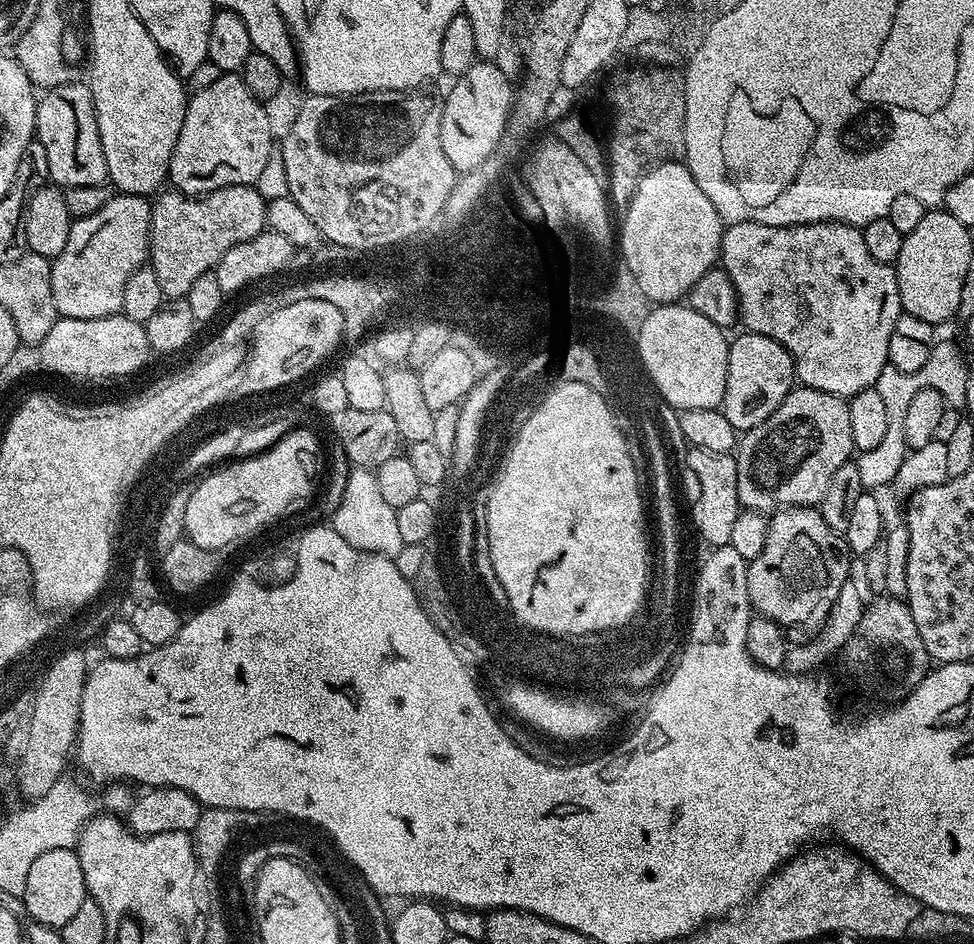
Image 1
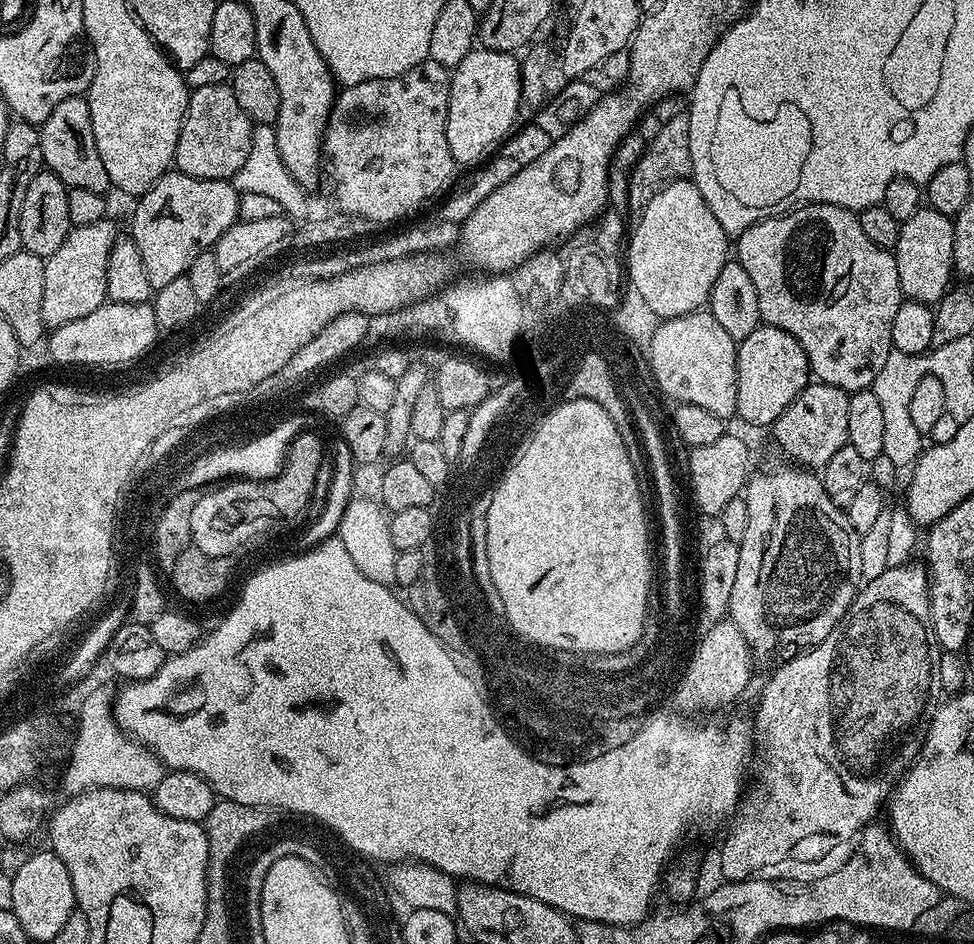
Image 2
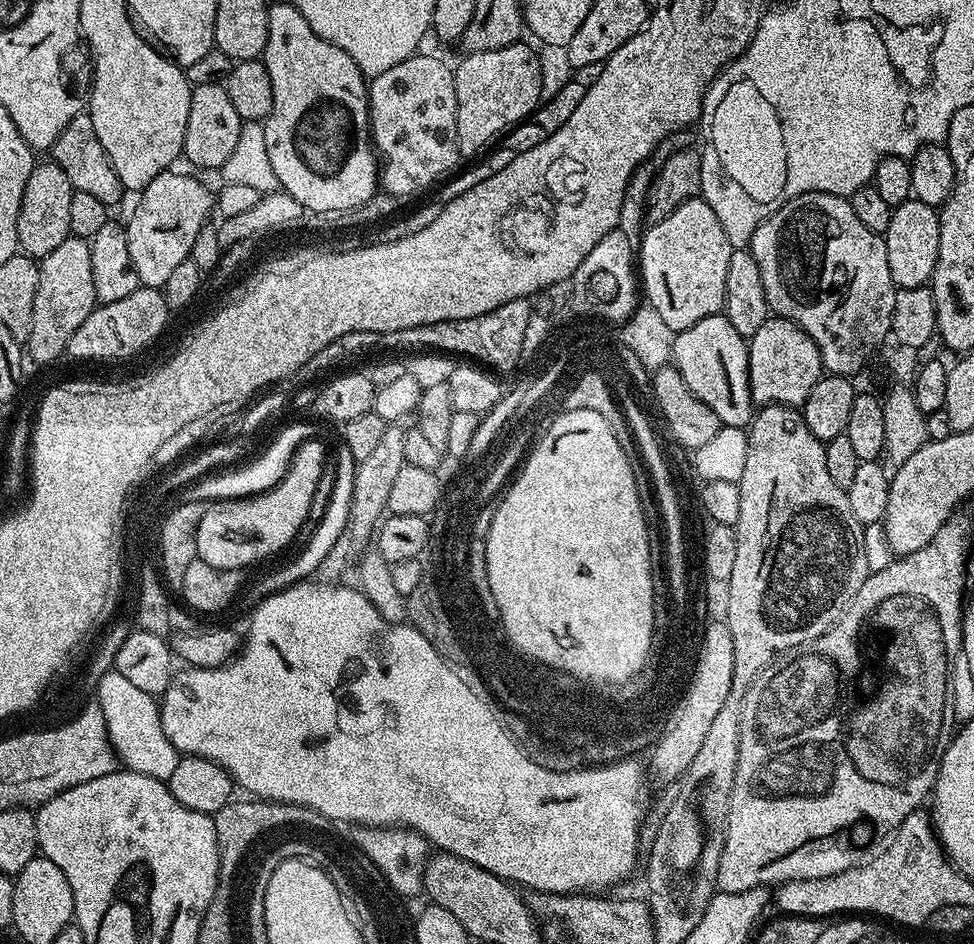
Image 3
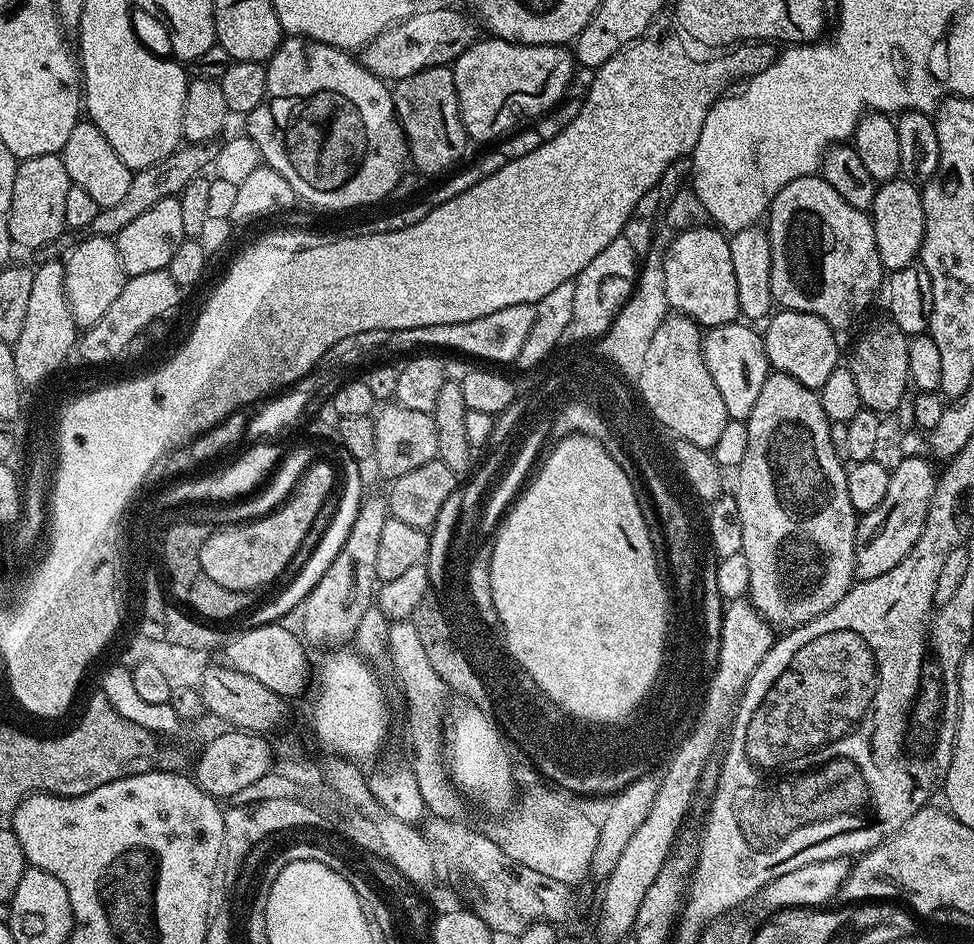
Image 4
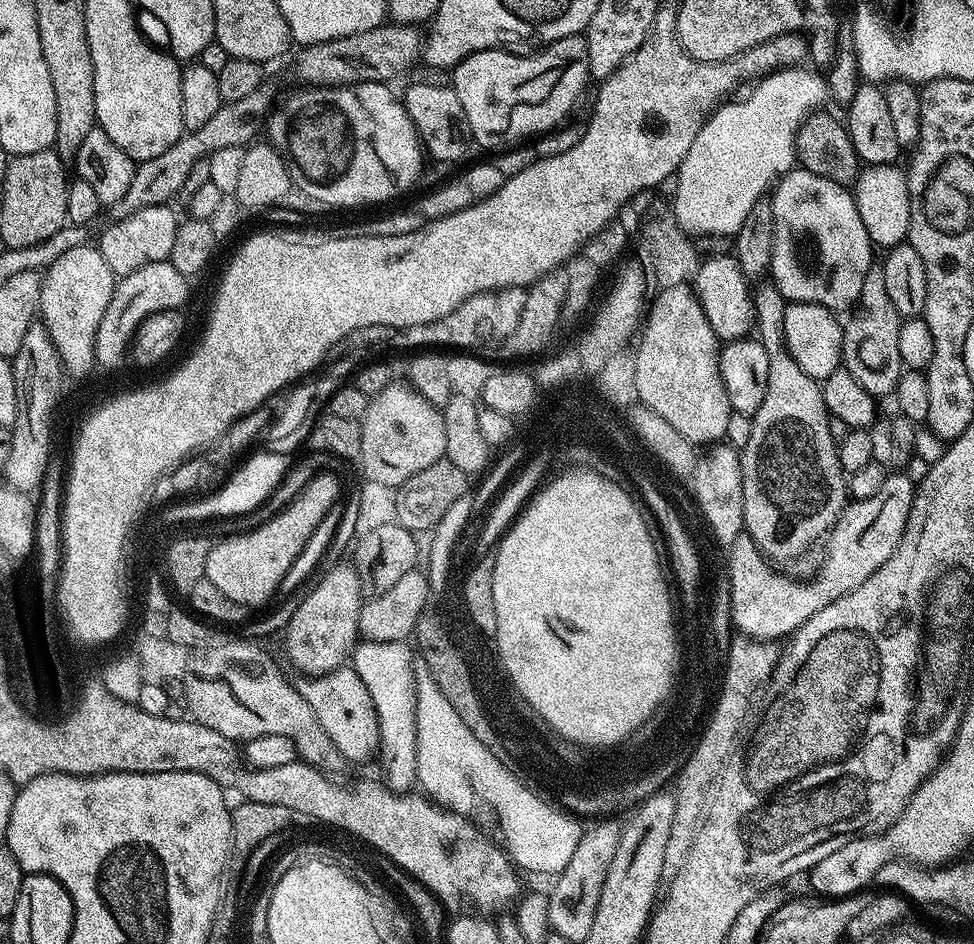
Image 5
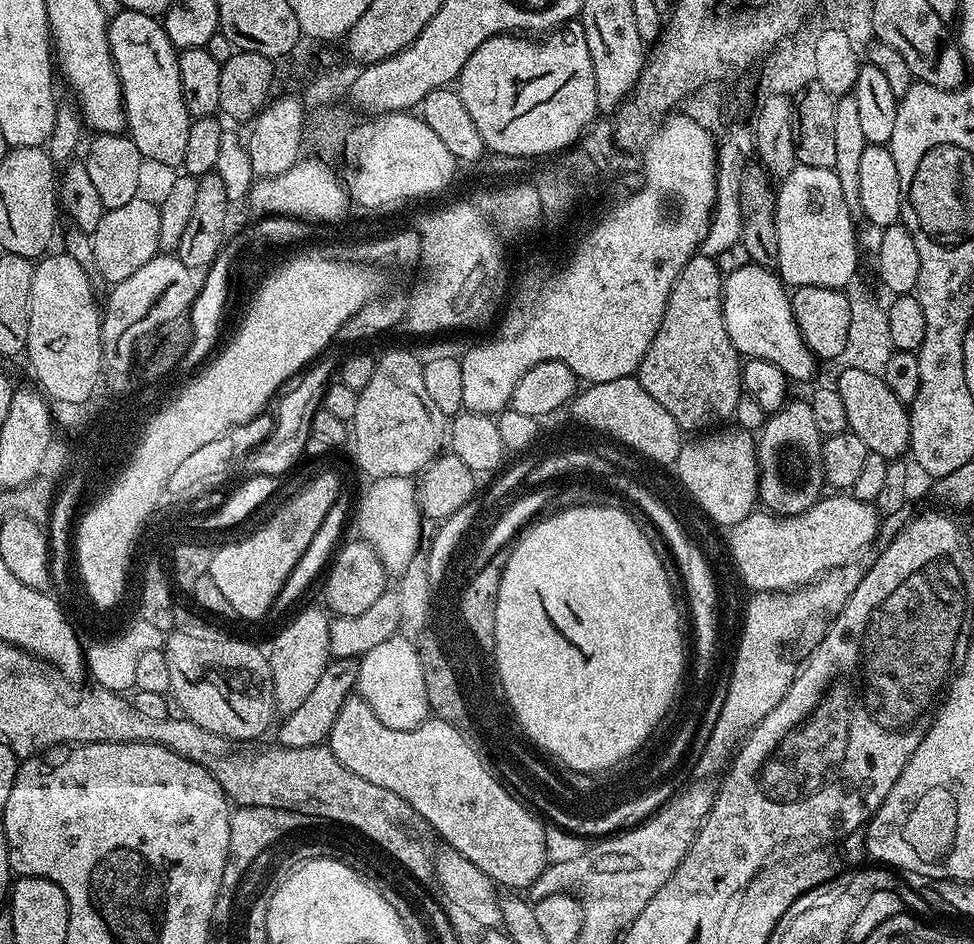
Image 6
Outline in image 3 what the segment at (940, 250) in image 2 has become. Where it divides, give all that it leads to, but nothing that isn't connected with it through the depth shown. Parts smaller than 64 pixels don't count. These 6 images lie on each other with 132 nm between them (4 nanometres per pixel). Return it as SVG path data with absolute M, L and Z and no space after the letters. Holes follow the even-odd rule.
M910 198L893 207L890 226L882 235L890 258L890 278L897 289L925 287L931 281L938 262L939 211L926 206L926 202Z

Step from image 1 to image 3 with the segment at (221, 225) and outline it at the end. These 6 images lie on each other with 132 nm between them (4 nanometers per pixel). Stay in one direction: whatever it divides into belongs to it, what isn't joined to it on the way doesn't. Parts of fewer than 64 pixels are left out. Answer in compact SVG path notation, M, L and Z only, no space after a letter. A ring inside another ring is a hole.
M177 170L158 174L138 193L136 205L132 208L132 217L126 220L130 262L145 288L163 289L166 278L182 262L192 255L194 238L209 223L208 215L214 212L214 192L206 185L199 184L192 176L183 176Z

